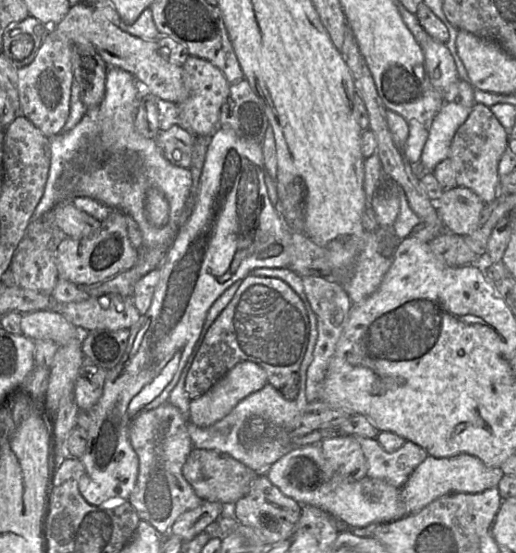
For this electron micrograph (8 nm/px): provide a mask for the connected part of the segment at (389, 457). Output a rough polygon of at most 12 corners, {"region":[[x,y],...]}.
{"region":[[356,438],[366,476],[399,489],[428,456],[411,441],[389,453],[377,438]]}

